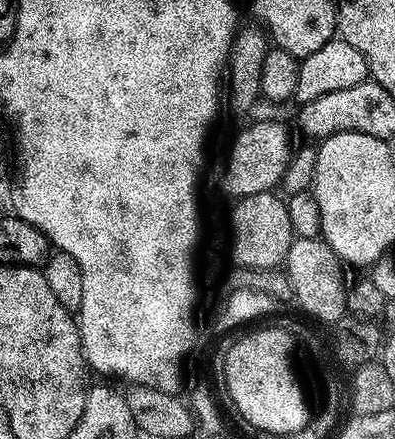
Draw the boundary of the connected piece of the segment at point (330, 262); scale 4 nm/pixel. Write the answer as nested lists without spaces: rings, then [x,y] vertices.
[[[294,236],[283,262],[283,272],[293,288],[292,300],[309,317],[317,321],[336,323],[346,316],[347,280],[341,274],[343,262],[320,236]]]

